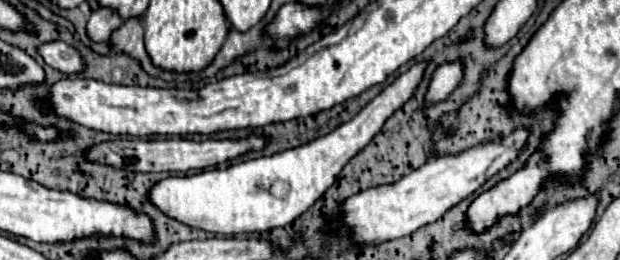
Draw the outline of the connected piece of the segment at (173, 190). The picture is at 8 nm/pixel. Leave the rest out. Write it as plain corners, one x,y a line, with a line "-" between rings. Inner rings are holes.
426,63
414,65
392,85
388,85
378,97
374,97
352,121
340,125
336,131
320,139
314,139
312,143
270,157
242,161
226,169
208,169
192,177
162,179
152,187
150,199
168,217
212,233
238,235
284,227
324,195
324,191
336,181
336,175
348,163
348,159
362,151
380,131
384,121
410,99
422,79
424,67

